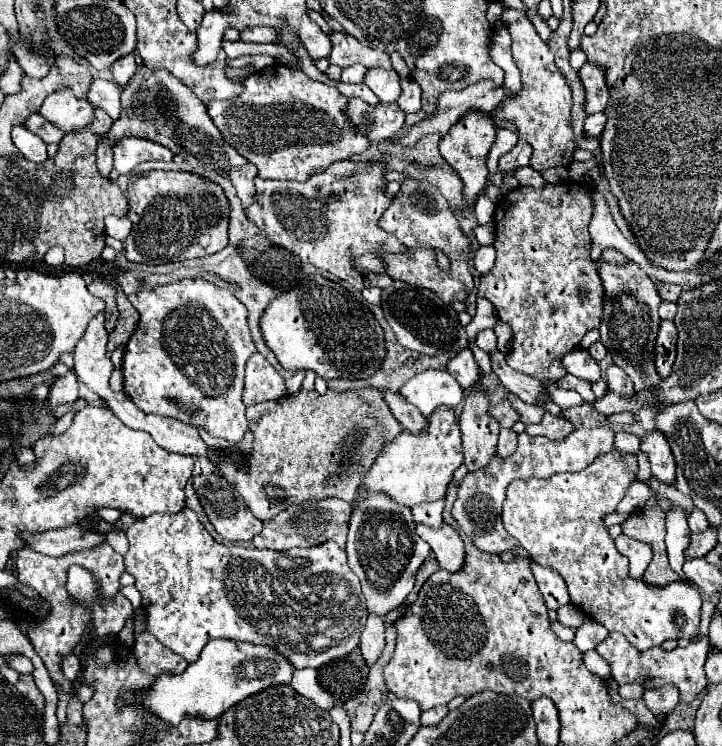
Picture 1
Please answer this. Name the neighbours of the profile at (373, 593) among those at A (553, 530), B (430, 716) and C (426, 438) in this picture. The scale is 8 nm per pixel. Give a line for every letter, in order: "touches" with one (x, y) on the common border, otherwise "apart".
A: apart
B: apart
C: touches (390, 496)

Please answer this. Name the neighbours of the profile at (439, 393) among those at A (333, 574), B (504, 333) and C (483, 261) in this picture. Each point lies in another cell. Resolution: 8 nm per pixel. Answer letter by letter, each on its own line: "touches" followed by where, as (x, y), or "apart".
A: apart
B: apart
C: apart

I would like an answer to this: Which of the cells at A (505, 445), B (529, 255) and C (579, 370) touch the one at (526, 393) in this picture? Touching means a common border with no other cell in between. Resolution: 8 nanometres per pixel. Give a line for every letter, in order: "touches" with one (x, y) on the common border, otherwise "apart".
A: apart
B: touches (522, 372)
C: apart

